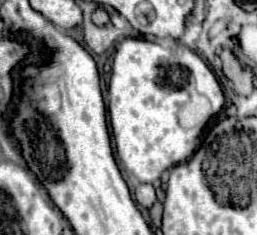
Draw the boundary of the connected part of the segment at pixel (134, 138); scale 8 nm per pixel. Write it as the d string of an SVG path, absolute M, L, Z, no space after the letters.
M124 39L118 45L108 85L110 125L118 157L138 181L154 183L162 171L190 159L200 146L208 119L222 105L220 83L194 51L164 49L146 39Z

